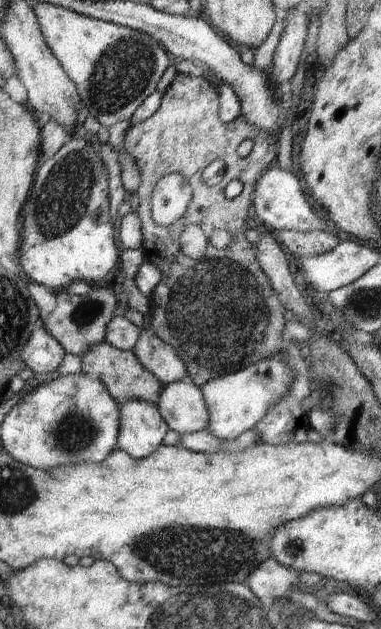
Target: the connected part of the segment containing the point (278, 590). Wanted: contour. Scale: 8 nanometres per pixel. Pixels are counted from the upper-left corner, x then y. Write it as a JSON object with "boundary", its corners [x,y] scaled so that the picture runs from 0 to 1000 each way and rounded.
{"boundary":[[[701,887],[669,908],[659,908],[643,921],[643,930],[688,955],[709,957],[785,933],[785,914],[780,908],[764,908],[727,895],[722,889]]]}

